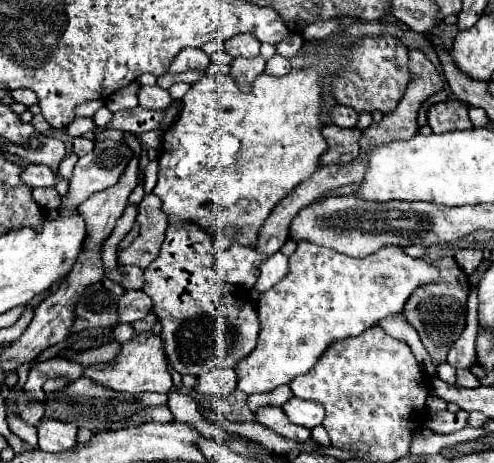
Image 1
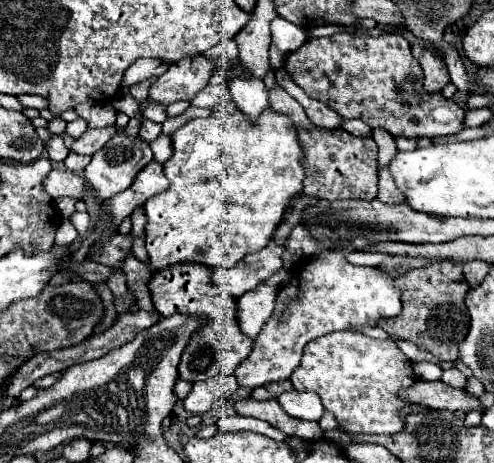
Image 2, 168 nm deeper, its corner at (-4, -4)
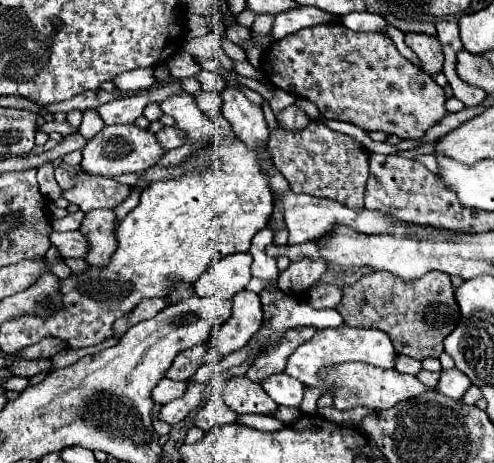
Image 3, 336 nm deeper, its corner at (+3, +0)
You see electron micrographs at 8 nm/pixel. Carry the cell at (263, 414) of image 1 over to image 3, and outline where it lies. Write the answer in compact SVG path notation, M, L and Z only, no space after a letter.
M233 377L223 387L223 399L235 413L259 413L275 415L277 403L269 399L261 385L253 385L247 377Z

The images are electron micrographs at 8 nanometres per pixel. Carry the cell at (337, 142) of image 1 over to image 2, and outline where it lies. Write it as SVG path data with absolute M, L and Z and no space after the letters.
M282 87L270 89L270 107L278 113L290 117L296 125L300 145L304 149L304 189L308 197L318 197L326 201L334 199L366 199L372 201L378 191L378 147L372 137L356 137L342 129L318 129L306 117L302 105L286 95Z

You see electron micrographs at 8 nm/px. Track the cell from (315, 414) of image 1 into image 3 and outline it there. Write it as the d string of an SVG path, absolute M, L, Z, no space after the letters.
M279 373L277 377L265 381L263 389L277 405L299 407L303 401L305 385L301 385L301 381L293 381L293 377L285 377L285 373Z

